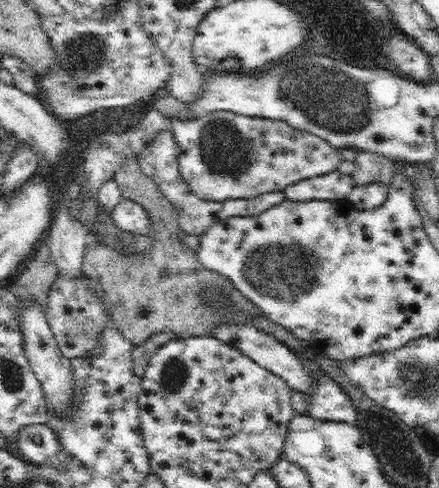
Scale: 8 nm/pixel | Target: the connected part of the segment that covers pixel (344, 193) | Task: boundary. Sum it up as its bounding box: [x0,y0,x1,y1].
[283,171,355,202]

